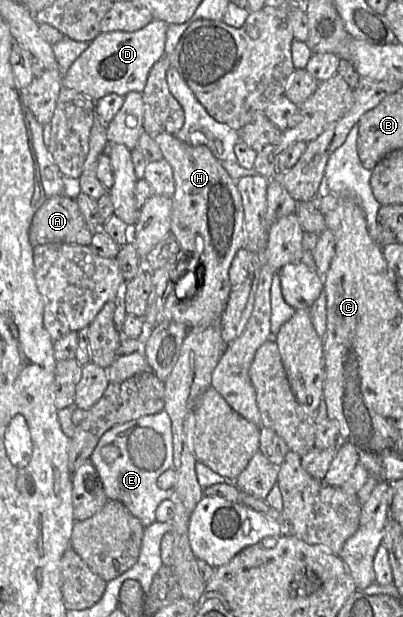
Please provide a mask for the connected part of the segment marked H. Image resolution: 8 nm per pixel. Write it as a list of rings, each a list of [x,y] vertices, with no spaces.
[[[160,133],[154,137],[161,149],[163,158],[170,164],[175,181],[175,192],[172,196],[171,234],[176,237],[182,263],[193,261],[195,264],[195,293],[189,298],[179,298],[174,292],[173,307],[182,309],[180,321],[173,319],[169,308],[163,308],[163,320],[184,323],[188,328],[205,327],[220,320],[232,292],[229,269],[237,251],[245,247],[245,222],[242,198],[235,181],[222,166],[211,150],[205,145],[193,146],[181,141],[175,135]]]

